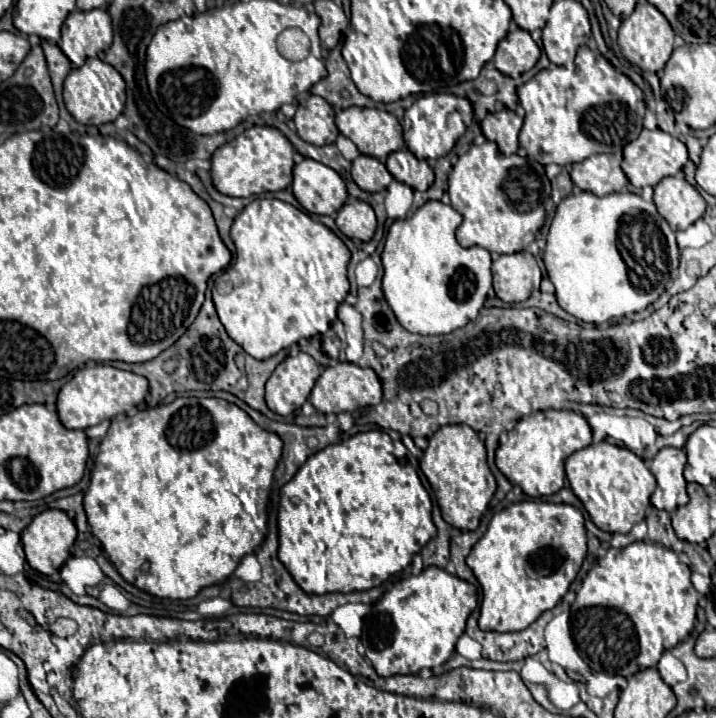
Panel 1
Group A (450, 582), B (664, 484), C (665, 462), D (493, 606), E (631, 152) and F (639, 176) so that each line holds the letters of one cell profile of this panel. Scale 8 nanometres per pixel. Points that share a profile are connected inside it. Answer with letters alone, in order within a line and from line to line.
A
B C
D
E F

